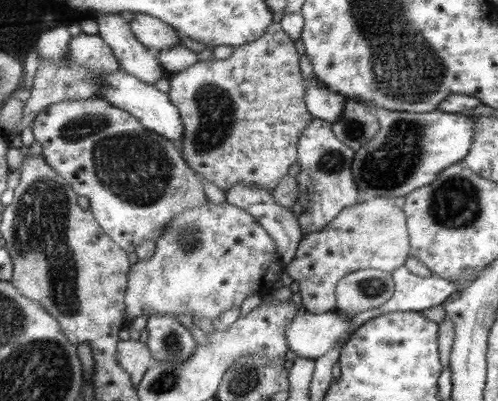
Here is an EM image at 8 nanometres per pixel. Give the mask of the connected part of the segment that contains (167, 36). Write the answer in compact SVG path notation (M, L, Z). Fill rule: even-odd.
M136 14L129 23L136 37L155 52L174 48L181 41L175 28L148 14Z

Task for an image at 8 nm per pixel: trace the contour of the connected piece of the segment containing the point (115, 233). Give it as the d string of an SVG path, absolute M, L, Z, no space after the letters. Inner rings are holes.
M70 99L44 109L33 127L50 166L92 203L92 212L122 250L133 253L146 240L155 242L167 222L180 213L205 204L208 196L200 175L186 163L179 148L160 134L146 130L138 119L108 99Z

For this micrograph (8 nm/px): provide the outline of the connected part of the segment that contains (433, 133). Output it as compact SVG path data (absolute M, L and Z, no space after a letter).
M366 103L378 118L380 129L370 143L361 146L354 158L353 174L365 198L404 197L435 182L450 166L465 160L473 148L477 119L446 111L398 112Z

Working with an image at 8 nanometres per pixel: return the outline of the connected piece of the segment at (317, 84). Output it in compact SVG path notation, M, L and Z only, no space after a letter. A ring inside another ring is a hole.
M306 78L306 86L305 101L313 119L322 119L330 124L338 122L347 99L324 87L320 79Z

